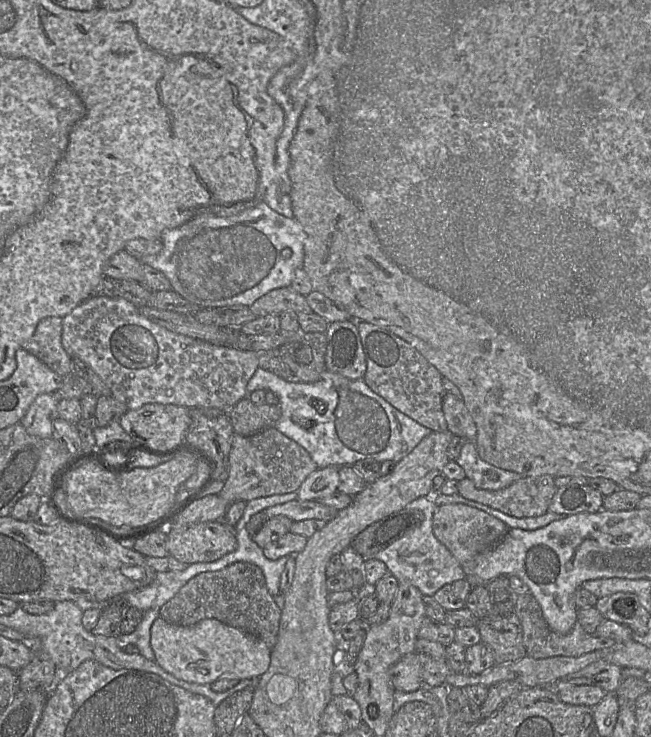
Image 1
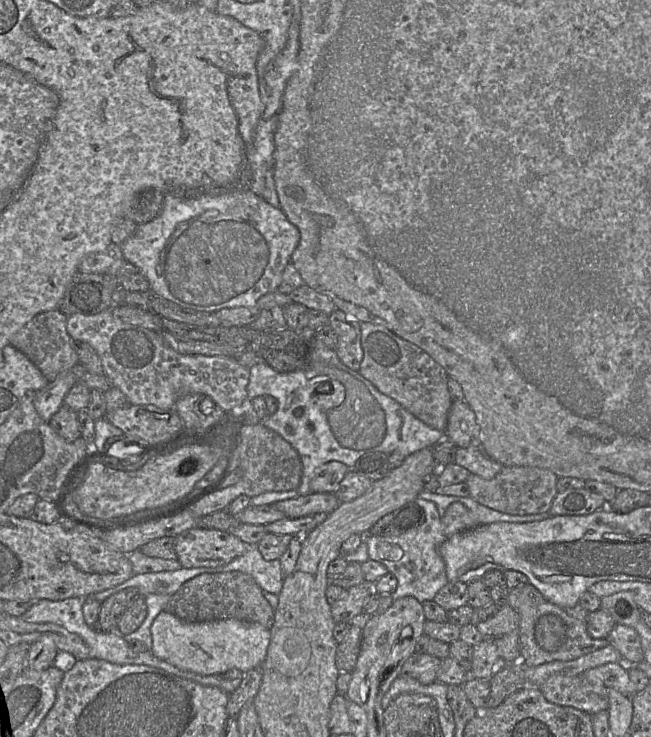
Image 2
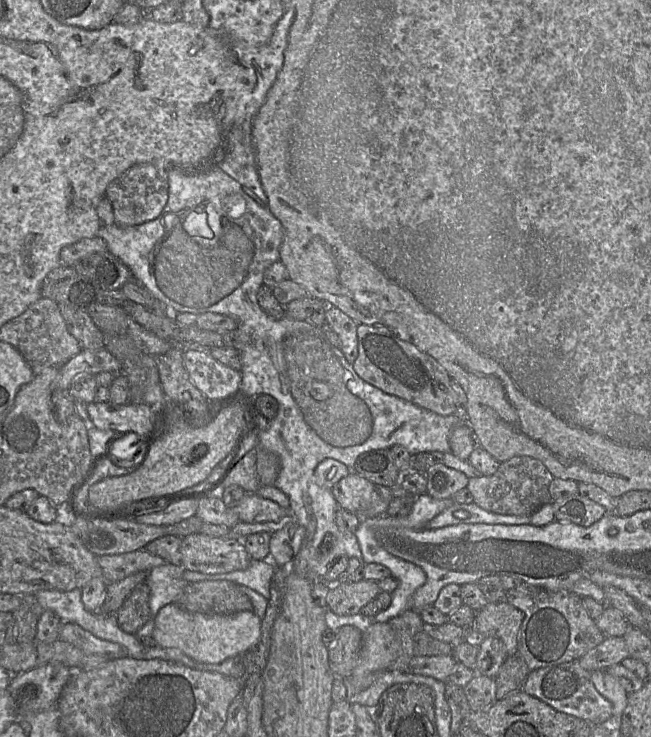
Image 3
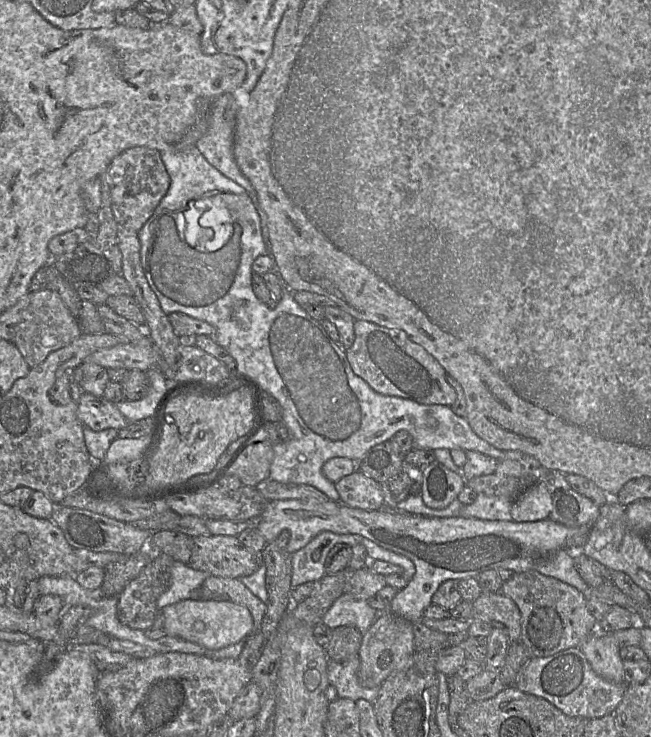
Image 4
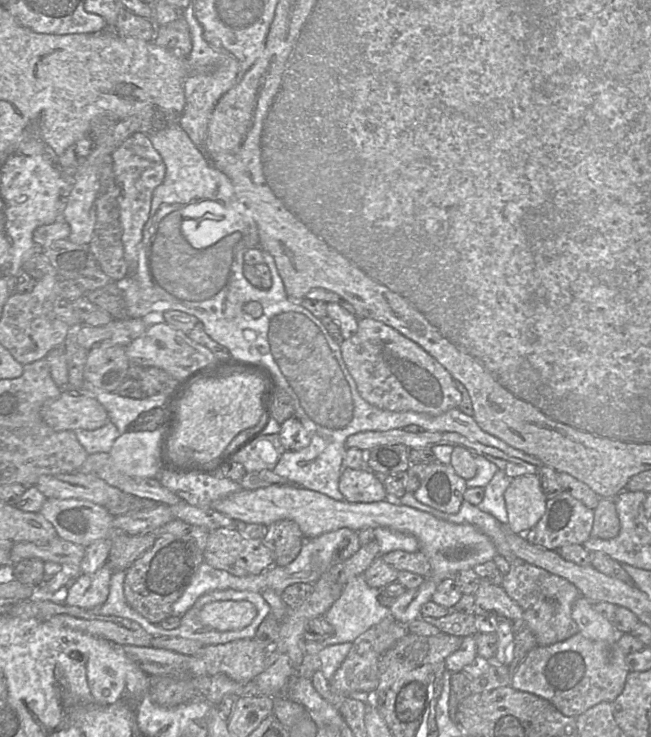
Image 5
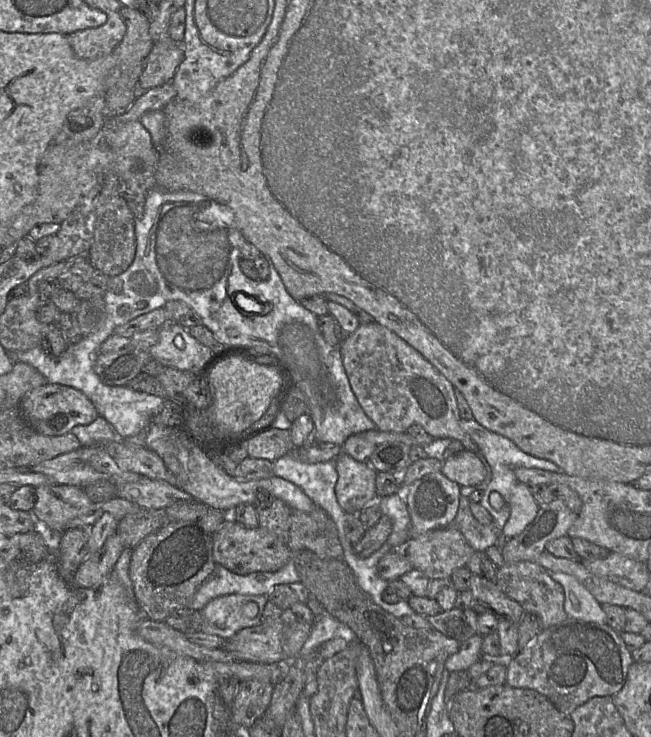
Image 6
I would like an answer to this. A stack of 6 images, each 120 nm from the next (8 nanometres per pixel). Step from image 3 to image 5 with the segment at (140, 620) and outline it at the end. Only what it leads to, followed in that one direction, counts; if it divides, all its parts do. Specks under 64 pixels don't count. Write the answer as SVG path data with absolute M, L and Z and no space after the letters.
M190 535L158 536L153 546L126 570L124 595L127 603L150 623L158 624L172 616L173 604L182 595L203 562L203 550L198 548Z

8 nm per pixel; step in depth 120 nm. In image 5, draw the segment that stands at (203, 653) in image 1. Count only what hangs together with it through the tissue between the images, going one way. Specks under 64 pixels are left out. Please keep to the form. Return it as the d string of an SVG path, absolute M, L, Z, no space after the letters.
M215 601L206 604L199 616L201 622L218 631L237 631L248 626L257 614L248 601Z

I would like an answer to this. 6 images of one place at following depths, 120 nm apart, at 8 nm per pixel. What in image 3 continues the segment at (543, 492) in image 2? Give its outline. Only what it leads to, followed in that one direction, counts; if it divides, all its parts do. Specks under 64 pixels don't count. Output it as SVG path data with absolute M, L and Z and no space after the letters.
M515 456L500 463L493 475L469 478L467 488L473 496L473 501L488 512L530 516L541 506L552 501L549 485L553 478L541 461L528 456Z

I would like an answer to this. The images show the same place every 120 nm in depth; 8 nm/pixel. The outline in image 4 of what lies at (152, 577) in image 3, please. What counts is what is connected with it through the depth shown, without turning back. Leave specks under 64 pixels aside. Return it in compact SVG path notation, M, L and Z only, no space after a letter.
M174 561L171 566L170 585L158 599L159 614L152 627L155 629L164 628L164 617L161 610L166 606L182 600L199 599L197 590L209 576L209 573L196 570L188 563Z

